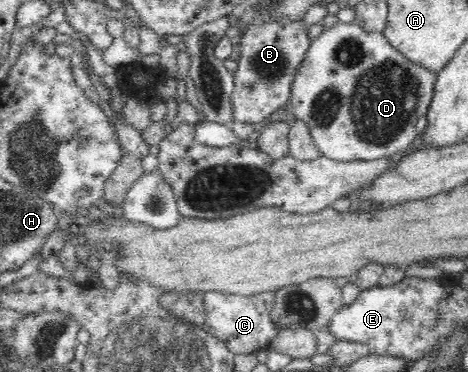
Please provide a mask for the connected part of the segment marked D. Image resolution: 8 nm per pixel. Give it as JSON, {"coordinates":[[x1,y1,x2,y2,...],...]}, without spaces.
{"coordinates":[[337,22,331,27,325,28,323,32,312,41,306,59,302,63,302,69,295,79,293,86,293,96,290,104,292,104,293,114,297,119,306,121,309,126,310,133,316,148,321,157,328,160,338,162,354,162,354,161,377,161,383,158,389,158,397,153,407,153,408,151,417,150,422,141,422,133,418,132,418,121,420,117,428,119,430,107,433,105,433,97,435,93,435,84,437,83,439,73,436,70,430,70,426,66,420,65,418,62,413,62,406,54,400,52,396,47,390,44,390,40,384,36,384,32,370,32,362,28,358,22]]}

